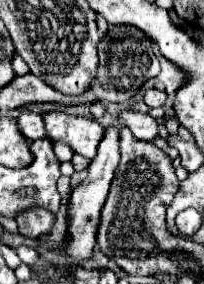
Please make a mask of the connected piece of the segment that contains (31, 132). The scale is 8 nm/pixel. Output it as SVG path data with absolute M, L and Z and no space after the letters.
M21 110L21 114L17 116L17 126L19 130L23 132L23 136L27 140L39 140L39 138L45 138L45 126L43 126L43 120L39 114L35 112L27 112L27 110Z

